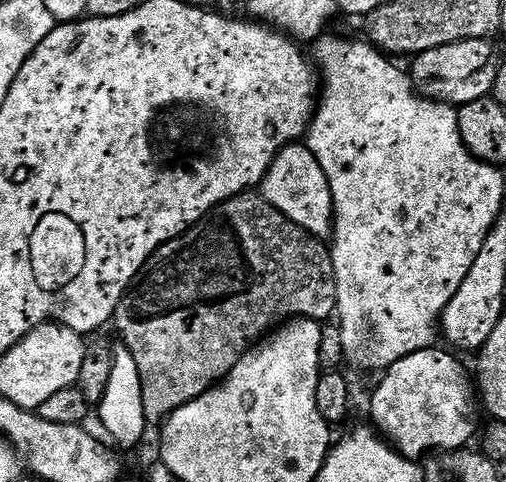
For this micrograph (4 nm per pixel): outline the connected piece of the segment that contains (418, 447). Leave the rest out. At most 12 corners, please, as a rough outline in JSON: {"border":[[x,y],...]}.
{"border":[[451,351],[387,366],[373,425],[405,458],[457,452],[480,430]]}

